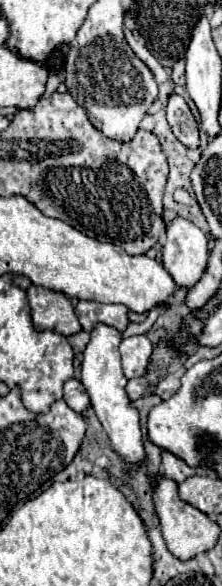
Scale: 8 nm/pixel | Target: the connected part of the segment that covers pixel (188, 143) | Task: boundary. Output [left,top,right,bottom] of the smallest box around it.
[167,95,199,149]

